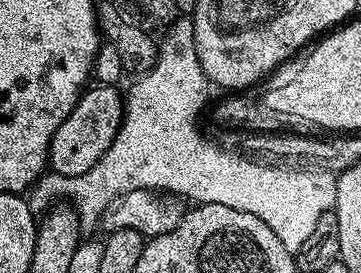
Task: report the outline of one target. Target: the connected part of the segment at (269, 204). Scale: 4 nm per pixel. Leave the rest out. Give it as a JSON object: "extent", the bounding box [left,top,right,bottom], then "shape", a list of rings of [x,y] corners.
{"extent":[30,16,337,251],"shape":[[[185,16],[169,22],[163,34],[164,39],[159,39],[158,42],[155,64],[135,79],[136,83],[129,88],[128,94],[126,90],[124,119],[110,148],[102,152],[102,160],[98,160],[90,172],[82,172],[82,176],[62,176],[51,172],[41,174],[40,181],[30,191],[32,213],[43,215],[57,200],[67,200],[78,212],[81,227],[88,228],[96,226],[106,208],[123,193],[134,192],[135,189],[175,192],[181,199],[189,198],[189,203],[192,204],[213,202],[226,204],[226,208],[238,208],[238,212],[250,212],[266,223],[270,232],[274,232],[274,236],[278,236],[278,240],[282,240],[288,250],[295,251],[298,236],[312,231],[318,216],[335,207],[337,175],[326,170],[307,168],[283,170],[284,166],[280,164],[263,166],[263,161],[253,160],[243,153],[240,155],[232,150],[223,150],[200,138],[200,126],[196,121],[200,118],[200,109],[208,102],[210,83],[200,67],[191,17]]]}

